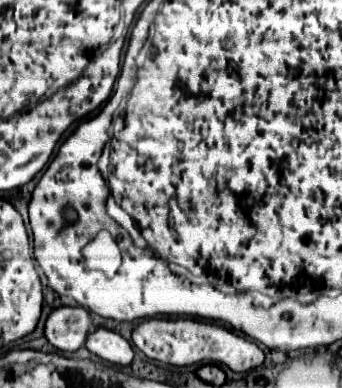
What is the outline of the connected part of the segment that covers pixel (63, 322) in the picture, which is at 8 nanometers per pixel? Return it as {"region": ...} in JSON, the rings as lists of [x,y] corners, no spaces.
{"region":[[[84,307],[54,309],[44,327],[46,339],[60,351],[78,351],[90,331],[90,315]]]}

